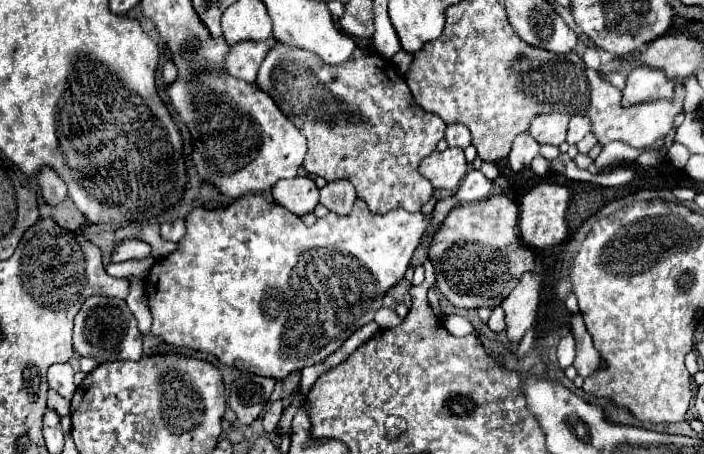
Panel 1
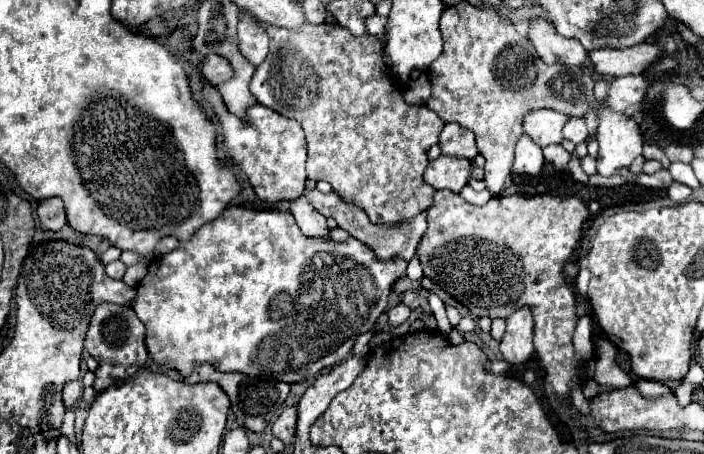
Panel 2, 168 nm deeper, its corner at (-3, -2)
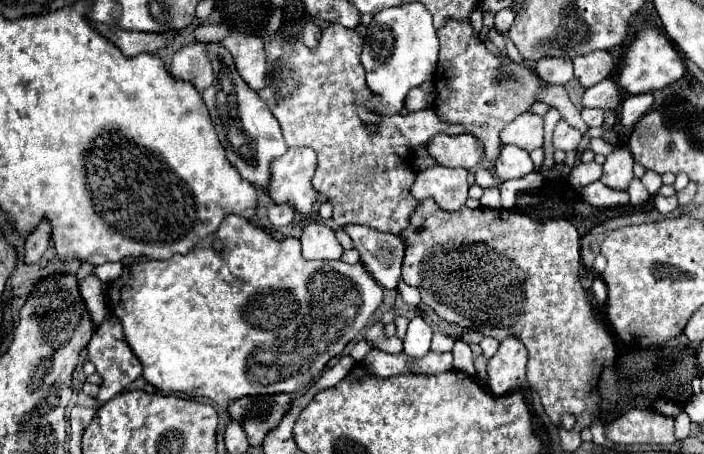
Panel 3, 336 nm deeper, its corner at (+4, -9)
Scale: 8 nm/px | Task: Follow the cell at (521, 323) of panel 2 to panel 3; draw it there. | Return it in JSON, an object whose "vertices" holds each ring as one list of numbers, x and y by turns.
{"vertices":[[507,337,499,351,489,359,489,391,493,395,505,395,517,391,525,385,525,365,527,365,527,349,519,339]]}

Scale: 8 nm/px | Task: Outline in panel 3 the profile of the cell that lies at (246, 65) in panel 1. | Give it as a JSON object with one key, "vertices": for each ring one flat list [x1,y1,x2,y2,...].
{"vertices":[[197,41,197,43,189,43,189,45,181,47,173,55,171,69,169,69,169,73,175,79,193,83,199,93,203,93,207,87,211,87,211,83,215,79,211,61,203,53,203,43,205,41]]}

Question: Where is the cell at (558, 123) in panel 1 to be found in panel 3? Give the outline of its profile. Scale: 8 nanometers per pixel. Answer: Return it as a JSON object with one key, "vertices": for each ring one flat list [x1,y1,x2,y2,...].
{"vertices":[[517,115,501,133,503,145,517,145,525,151,533,151,543,145,543,119,539,115]]}

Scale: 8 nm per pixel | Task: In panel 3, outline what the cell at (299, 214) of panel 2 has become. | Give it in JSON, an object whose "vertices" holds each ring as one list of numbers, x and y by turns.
{"vertices":[[311,223,301,233,305,259,341,259,343,247,335,231,323,223]]}

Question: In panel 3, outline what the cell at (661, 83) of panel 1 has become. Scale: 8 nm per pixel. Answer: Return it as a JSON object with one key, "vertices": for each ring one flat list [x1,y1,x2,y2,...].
{"vertices":[[603,79,595,87,585,89,585,93,581,95,581,105,613,111,619,105,619,89,611,79]]}

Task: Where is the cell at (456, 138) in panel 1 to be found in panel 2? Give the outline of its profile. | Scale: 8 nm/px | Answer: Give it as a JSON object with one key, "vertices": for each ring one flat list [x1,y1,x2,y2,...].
{"vertices":[[446,124,442,134,440,134,440,148,442,154,448,156,462,156,472,160,478,154,476,142,474,142,474,132,464,130,460,124]]}

